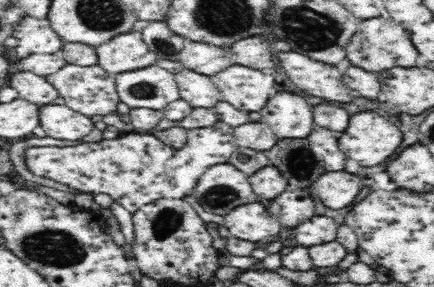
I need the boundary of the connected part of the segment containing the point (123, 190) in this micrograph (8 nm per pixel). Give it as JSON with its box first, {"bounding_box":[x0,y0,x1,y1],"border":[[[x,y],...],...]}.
{"bounding_box":[25,121,238,214],"border":[[[217,121],[209,127],[188,131],[183,149],[176,151],[164,145],[152,133],[126,132],[114,139],[81,143],[73,147],[29,147],[25,165],[35,177],[63,184],[77,192],[106,193],[131,214],[159,199],[185,199],[195,191],[203,173],[213,165],[228,163],[238,147],[234,128]]]}

